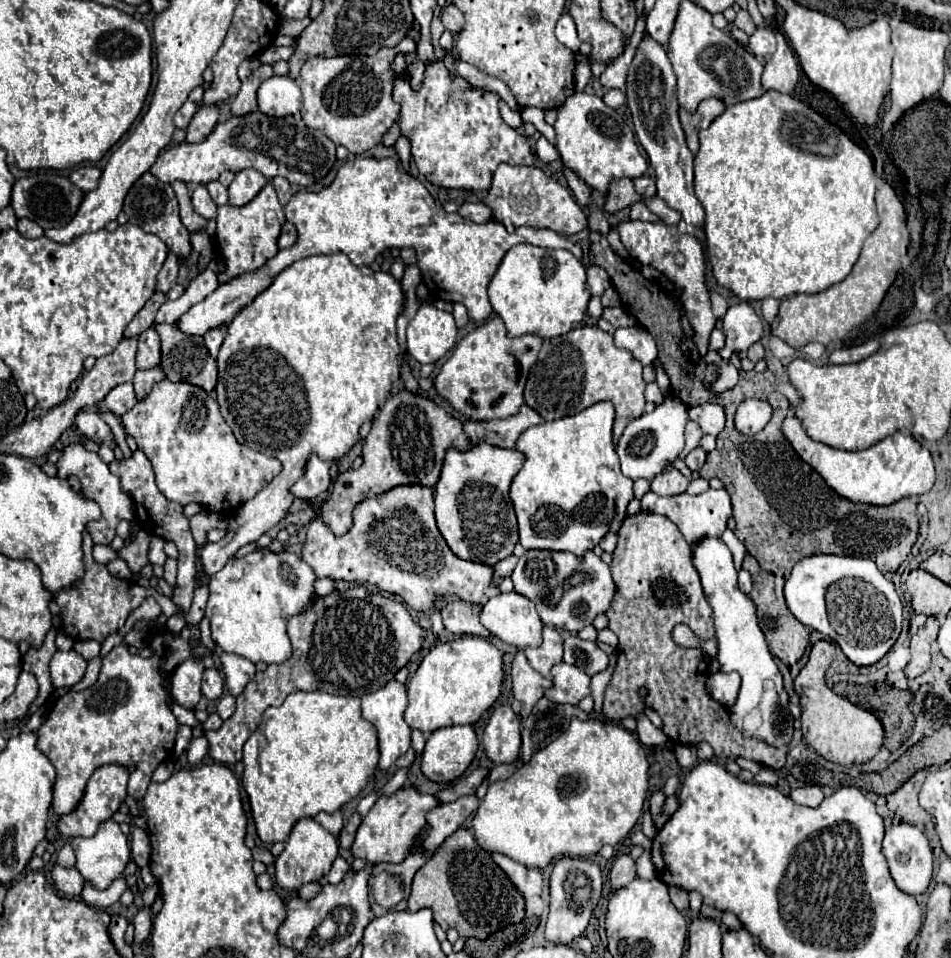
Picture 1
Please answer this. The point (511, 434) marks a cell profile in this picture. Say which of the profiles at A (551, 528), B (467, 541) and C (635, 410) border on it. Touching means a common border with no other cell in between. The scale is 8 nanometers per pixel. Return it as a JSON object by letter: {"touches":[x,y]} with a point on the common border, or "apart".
{"A":{"touches":[525,430]},"B":{"touches":[492,445]},"C":{"touches":[534,410]}}

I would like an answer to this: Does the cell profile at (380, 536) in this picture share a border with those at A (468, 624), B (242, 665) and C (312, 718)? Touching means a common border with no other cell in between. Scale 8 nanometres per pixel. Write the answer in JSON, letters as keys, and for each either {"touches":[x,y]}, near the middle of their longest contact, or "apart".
{"A":{"touches":[471,602]},"B":"apart","C":"apart"}

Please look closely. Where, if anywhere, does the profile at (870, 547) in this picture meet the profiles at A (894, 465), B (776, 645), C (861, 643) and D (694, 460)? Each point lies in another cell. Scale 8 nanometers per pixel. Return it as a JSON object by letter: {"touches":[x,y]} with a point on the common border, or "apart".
{"A":{"touches":[826,482]},"B":{"touches":[759,564]},"C":{"touches":[839,555]},"D":{"touches":[704,462]}}

